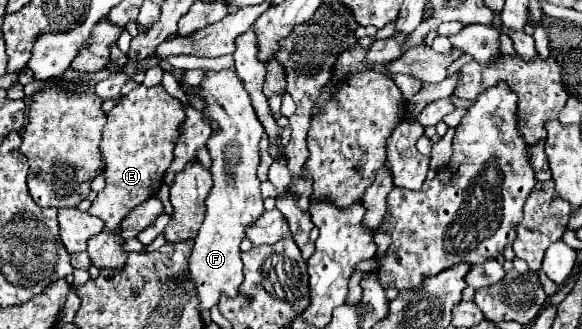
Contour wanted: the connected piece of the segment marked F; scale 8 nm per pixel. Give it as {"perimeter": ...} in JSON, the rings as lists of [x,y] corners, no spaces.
{"perimeter":[[[206,71],[206,79],[200,83],[200,97],[206,101],[204,119],[214,125],[214,135],[208,139],[208,151],[212,157],[212,179],[214,187],[206,197],[206,217],[194,239],[194,249],[190,255],[190,277],[196,285],[198,295],[198,311],[210,311],[218,305],[220,297],[238,295],[238,287],[242,285],[242,259],[240,259],[240,243],[246,237],[246,229],[258,221],[264,211],[260,181],[256,177],[256,167],[260,163],[258,143],[264,135],[262,123],[254,115],[250,97],[242,87],[236,71]]]}

